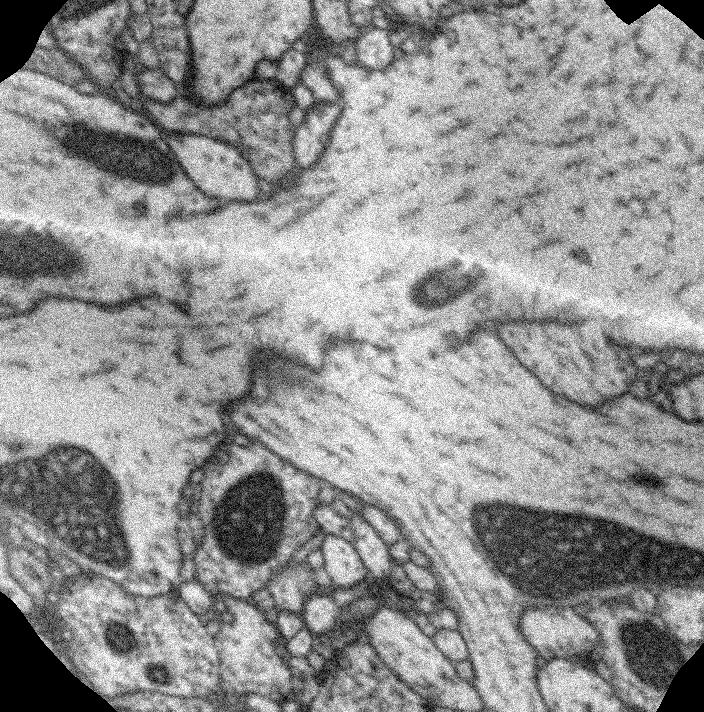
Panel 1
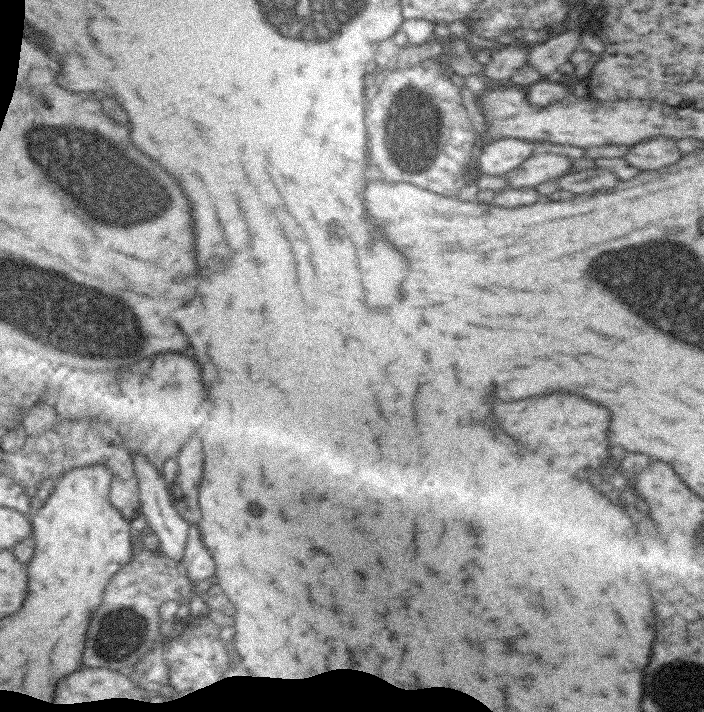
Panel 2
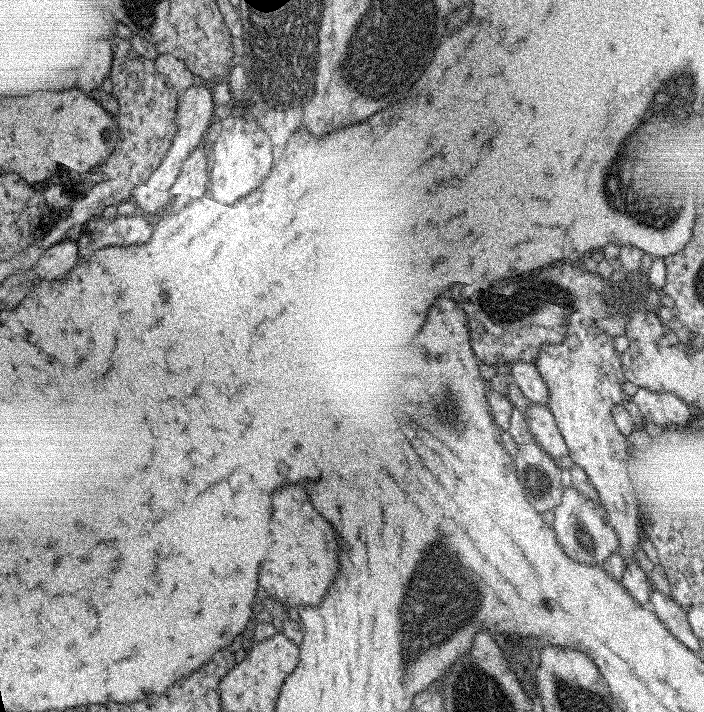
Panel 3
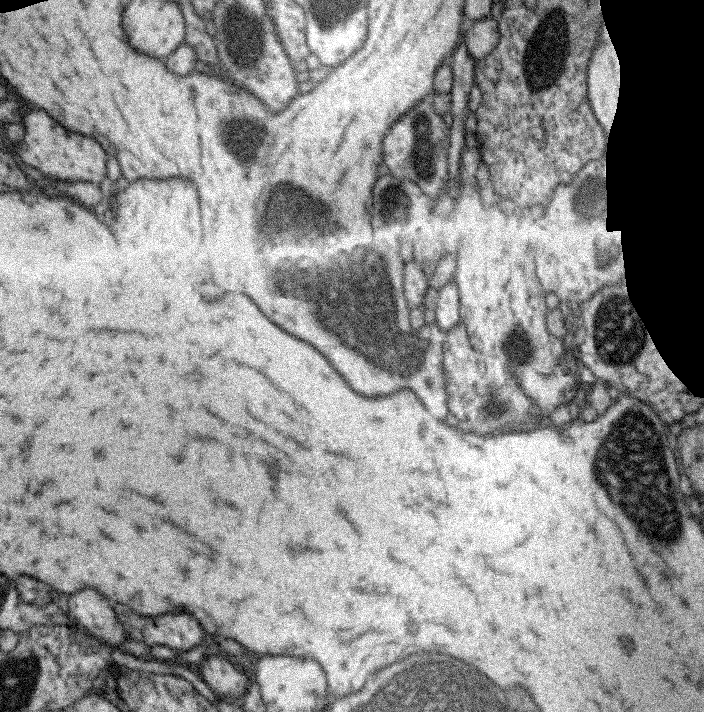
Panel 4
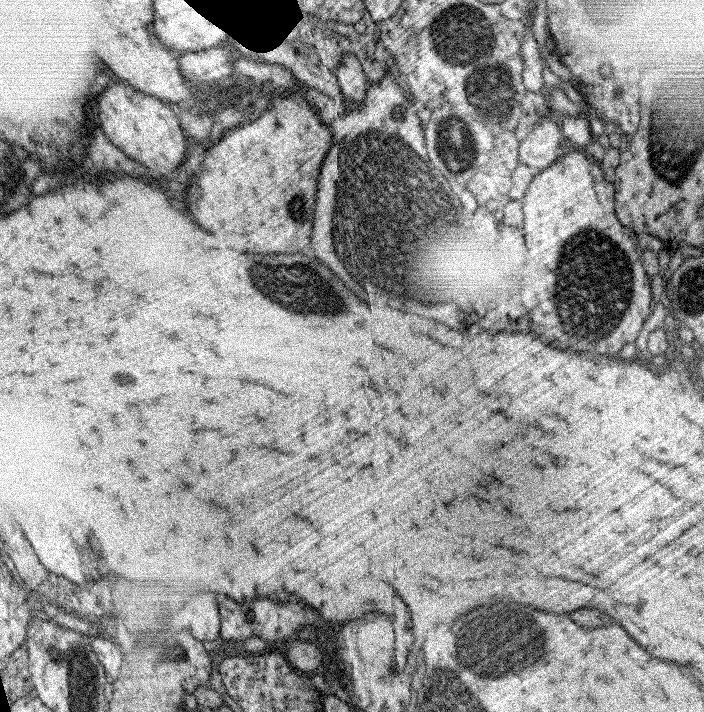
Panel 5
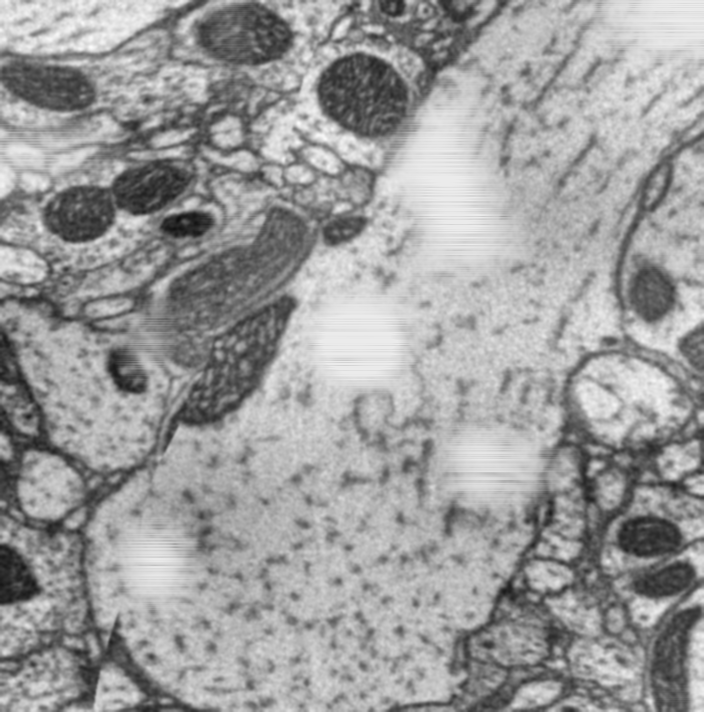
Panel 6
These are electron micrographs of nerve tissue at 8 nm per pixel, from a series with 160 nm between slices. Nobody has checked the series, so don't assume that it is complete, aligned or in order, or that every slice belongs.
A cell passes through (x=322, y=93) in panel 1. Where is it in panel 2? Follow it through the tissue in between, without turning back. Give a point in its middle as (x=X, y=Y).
(x=169, y=526)

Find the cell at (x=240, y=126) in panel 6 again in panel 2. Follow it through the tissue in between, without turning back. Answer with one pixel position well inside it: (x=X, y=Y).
(x=537, y=168)

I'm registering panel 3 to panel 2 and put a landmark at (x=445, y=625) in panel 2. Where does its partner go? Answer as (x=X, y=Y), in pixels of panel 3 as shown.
(x=82, y=530)

